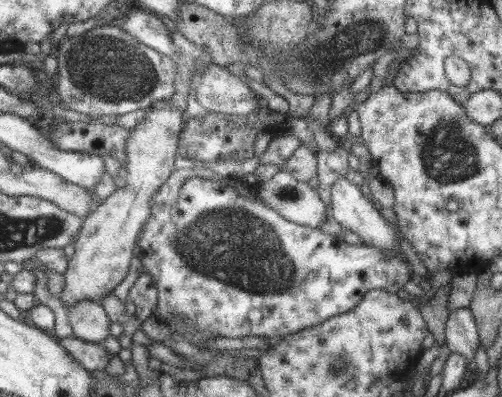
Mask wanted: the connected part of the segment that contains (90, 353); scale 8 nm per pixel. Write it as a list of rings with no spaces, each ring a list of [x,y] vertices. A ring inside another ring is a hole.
[[[73,336],[58,339],[61,346],[70,354],[80,365],[88,371],[104,370],[109,359],[112,357],[102,343],[92,343],[79,340]]]

